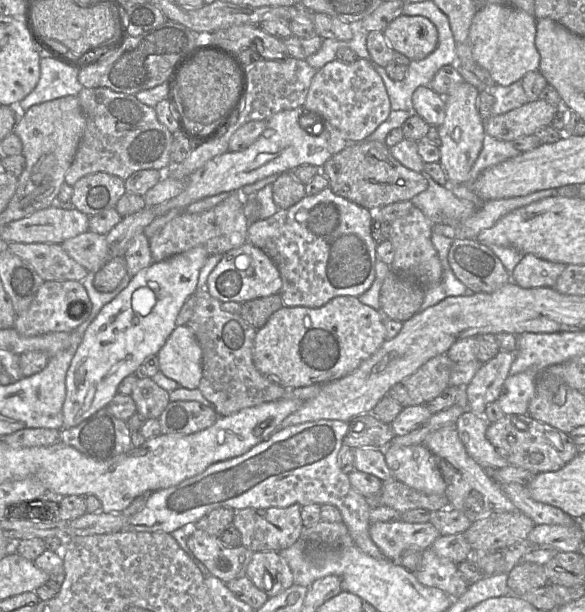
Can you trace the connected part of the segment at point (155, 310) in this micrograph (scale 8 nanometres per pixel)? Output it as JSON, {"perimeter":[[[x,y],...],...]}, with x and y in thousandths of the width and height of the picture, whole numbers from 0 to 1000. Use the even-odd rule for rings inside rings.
{"perimeter":[[[337,402],[326,405],[320,410],[304,413],[289,422],[284,422],[275,426],[262,428],[253,436],[236,443],[222,458],[221,464],[186,495],[183,495],[168,511],[161,525],[147,538],[142,554],[130,572],[130,577],[121,590],[120,600],[113,611],[113,649],[108,660],[108,699],[121,699],[132,696],[140,688],[147,686],[174,667],[185,663],[193,649],[202,642],[202,631],[205,624],[217,614],[224,611],[232,611],[238,608],[238,601],[244,590],[256,580],[268,580],[272,572],[282,562],[284,556],[301,534],[301,520],[303,515],[313,500],[315,493],[337,475],[337,464],[340,446],[352,425],[359,418],[357,412],[349,402]]]}

